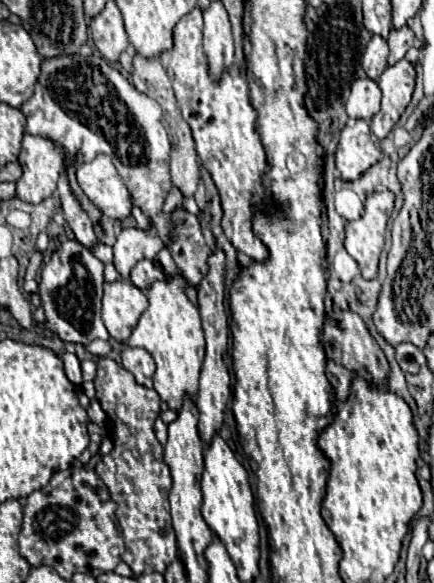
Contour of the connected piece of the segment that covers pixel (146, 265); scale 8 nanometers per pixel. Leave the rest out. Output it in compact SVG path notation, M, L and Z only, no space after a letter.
M141 260L133 272L131 272L131 282L141 288L141 290L149 290L153 282L157 280L169 280L167 274L163 272L163 268L159 264L155 264L153 260Z

